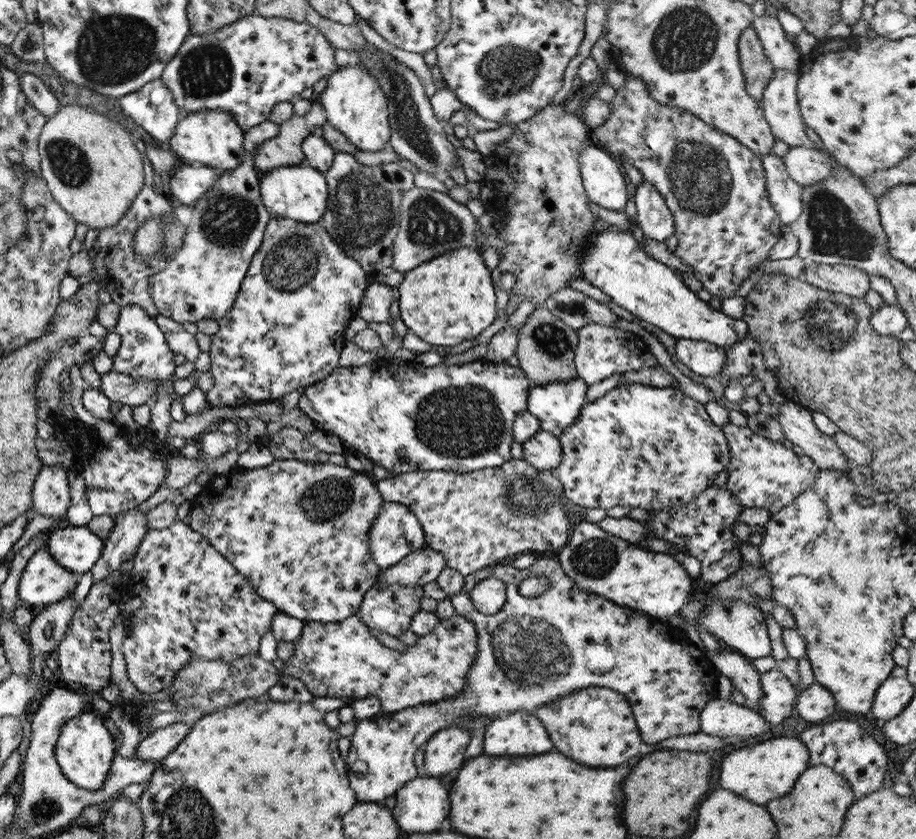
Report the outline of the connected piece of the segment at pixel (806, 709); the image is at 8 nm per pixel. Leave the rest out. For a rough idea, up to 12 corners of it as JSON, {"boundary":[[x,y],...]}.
{"boundary":[[815,682],[795,703],[803,722],[821,722],[833,713],[833,696]]}

